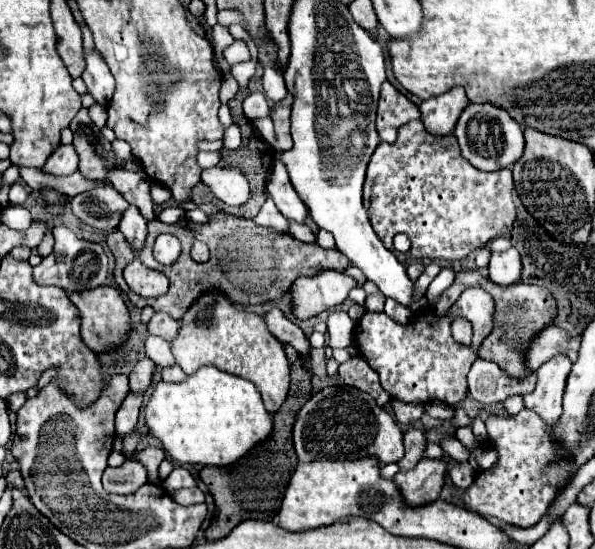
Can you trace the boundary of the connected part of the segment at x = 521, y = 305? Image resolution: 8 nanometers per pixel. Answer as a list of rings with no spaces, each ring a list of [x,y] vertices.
[[[461,271],[457,275],[457,281],[453,281],[453,285],[449,289],[443,291],[443,295],[439,299],[433,301],[433,307],[437,311],[437,315],[445,313],[450,309],[451,305],[461,295],[463,289],[467,287],[481,287],[485,289],[493,301],[495,301],[495,313],[493,313],[493,333],[485,337],[485,341],[479,347],[479,357],[497,363],[509,377],[513,379],[525,379],[531,369],[527,369],[525,361],[525,353],[529,349],[529,345],[533,343],[533,339],[553,323],[555,315],[557,315],[557,299],[539,285],[525,285],[525,283],[515,283],[509,287],[499,287],[493,281],[481,277],[477,271]]]

